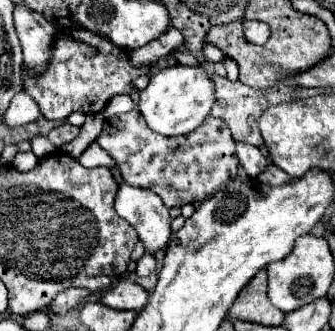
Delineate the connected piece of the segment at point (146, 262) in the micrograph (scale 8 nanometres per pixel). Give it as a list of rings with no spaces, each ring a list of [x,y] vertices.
[[[145,253],[139,261],[137,261],[137,275],[139,277],[147,277],[155,271],[155,257],[153,253]]]

